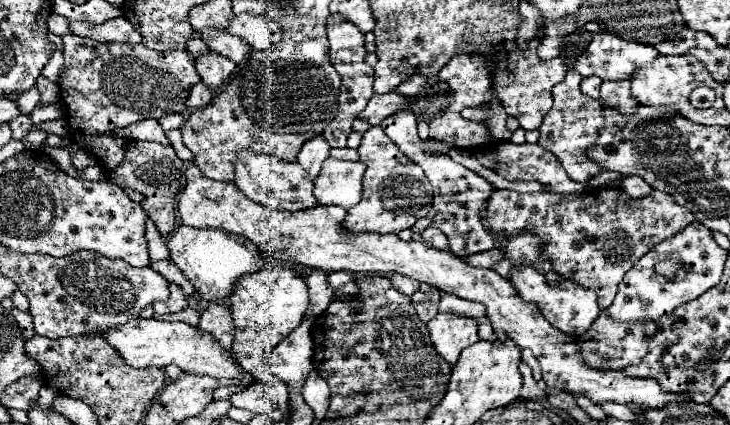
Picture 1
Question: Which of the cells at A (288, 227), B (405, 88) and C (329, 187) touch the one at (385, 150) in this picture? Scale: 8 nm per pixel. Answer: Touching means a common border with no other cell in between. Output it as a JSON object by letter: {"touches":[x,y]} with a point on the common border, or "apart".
{"A":{"touches":[363,232]},"B":"apart","C":{"touches":[361,183]}}

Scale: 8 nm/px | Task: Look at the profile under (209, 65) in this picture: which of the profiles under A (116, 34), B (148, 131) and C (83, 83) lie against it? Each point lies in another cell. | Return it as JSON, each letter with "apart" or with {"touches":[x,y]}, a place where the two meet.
{"A":"apart","B":"apart","C":{"touches":[196,72]}}

